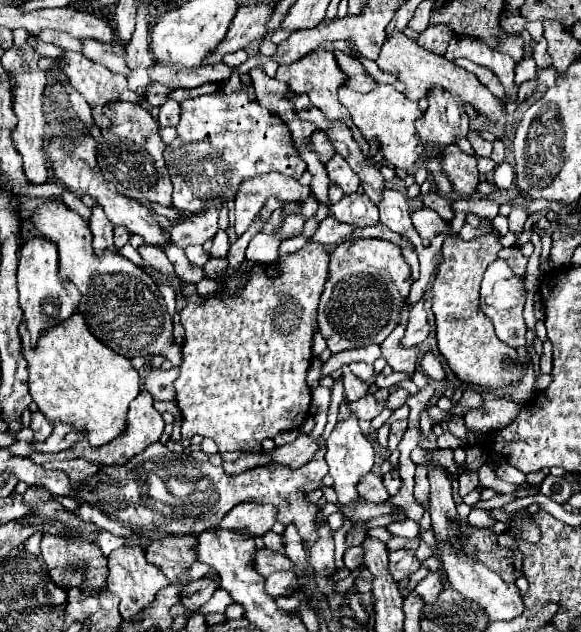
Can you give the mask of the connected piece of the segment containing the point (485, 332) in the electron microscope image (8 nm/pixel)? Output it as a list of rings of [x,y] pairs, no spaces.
[[[499,233],[479,237],[475,241],[445,239],[443,243],[443,263],[437,269],[433,281],[433,301],[431,309],[435,313],[435,337],[439,353],[449,363],[451,371],[463,381],[491,389],[503,389],[523,379],[525,365],[517,359],[517,349],[507,347],[507,343],[495,337],[491,321],[479,311],[479,285],[483,271],[497,259]]]

